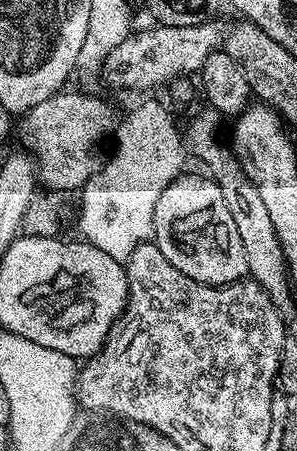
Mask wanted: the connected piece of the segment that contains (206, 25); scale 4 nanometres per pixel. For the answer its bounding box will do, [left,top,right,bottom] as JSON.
[101,21,228,89]

